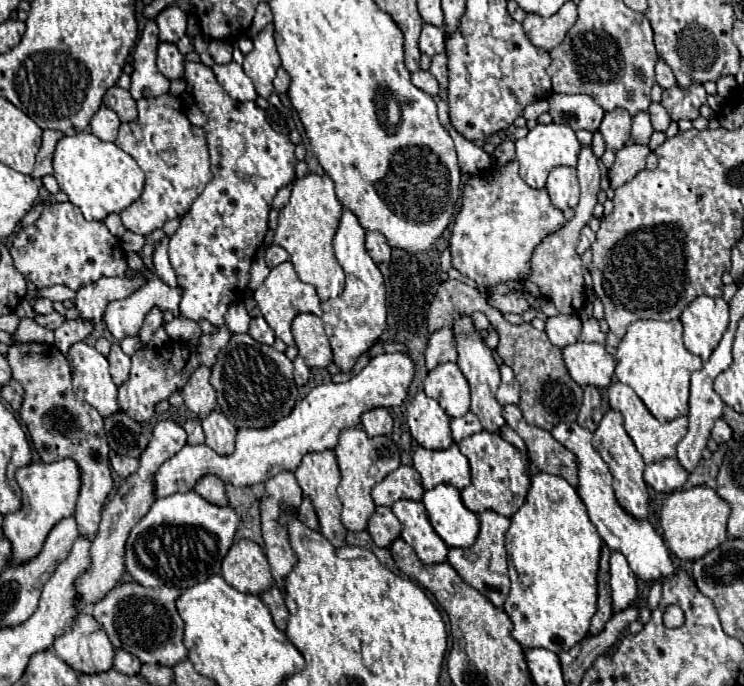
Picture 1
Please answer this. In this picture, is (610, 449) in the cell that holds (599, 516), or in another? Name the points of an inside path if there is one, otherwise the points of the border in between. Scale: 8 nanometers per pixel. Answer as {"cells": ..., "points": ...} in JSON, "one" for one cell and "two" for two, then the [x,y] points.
{"cells":"two","points":[[593,433],[592,444],[612,473],[613,489],[618,504],[636,518],[648,518]]}

